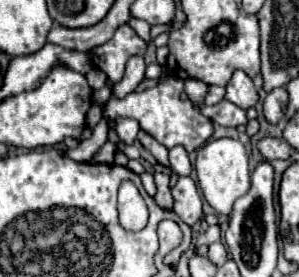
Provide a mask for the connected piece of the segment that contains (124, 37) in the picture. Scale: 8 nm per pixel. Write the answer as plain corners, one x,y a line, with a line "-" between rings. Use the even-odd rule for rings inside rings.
120,26
110,42
104,46
98,46
90,52
92,64
106,72
106,76
114,82
120,82
124,76
124,66
130,56
140,54
144,56
146,52
146,42
128,26

